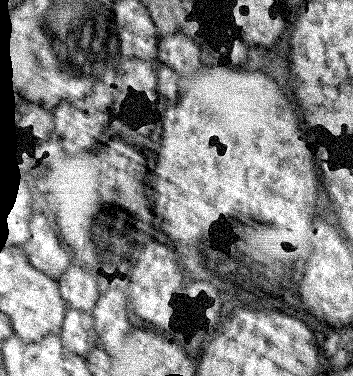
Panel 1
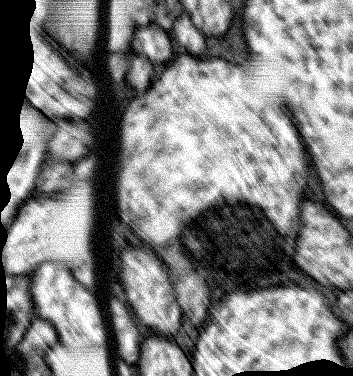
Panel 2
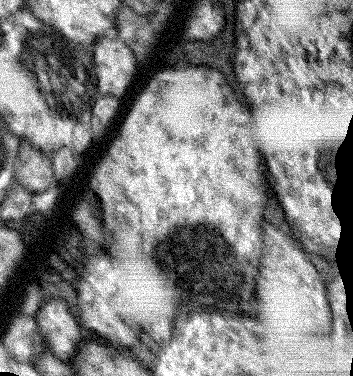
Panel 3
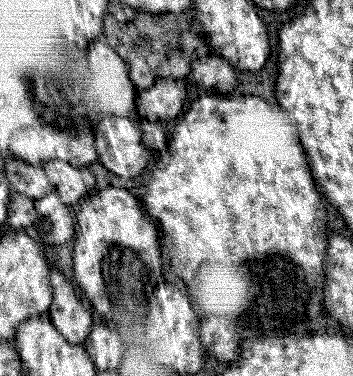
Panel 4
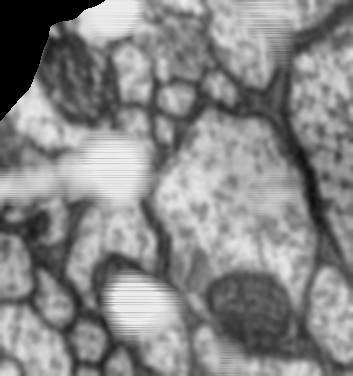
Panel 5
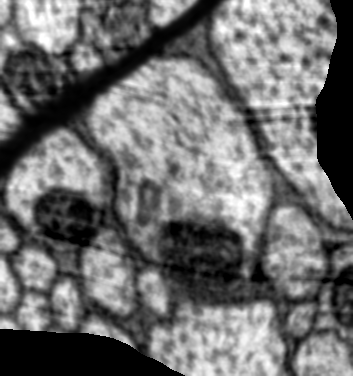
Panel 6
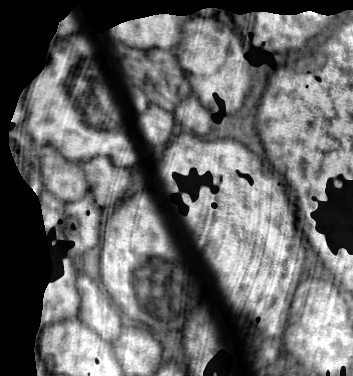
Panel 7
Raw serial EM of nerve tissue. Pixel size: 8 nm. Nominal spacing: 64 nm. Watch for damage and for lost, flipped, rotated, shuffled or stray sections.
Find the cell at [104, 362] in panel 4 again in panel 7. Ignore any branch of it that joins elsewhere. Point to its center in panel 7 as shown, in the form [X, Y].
[139, 354]

